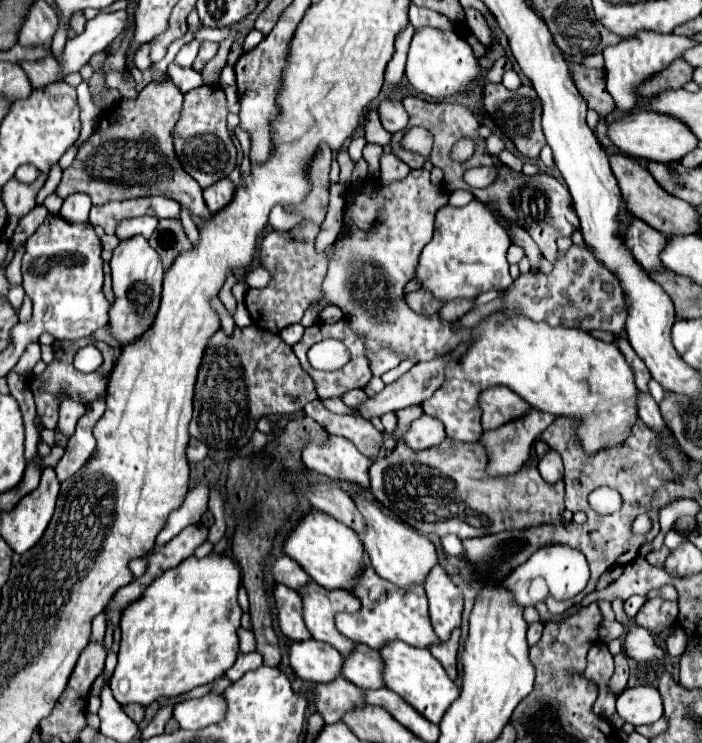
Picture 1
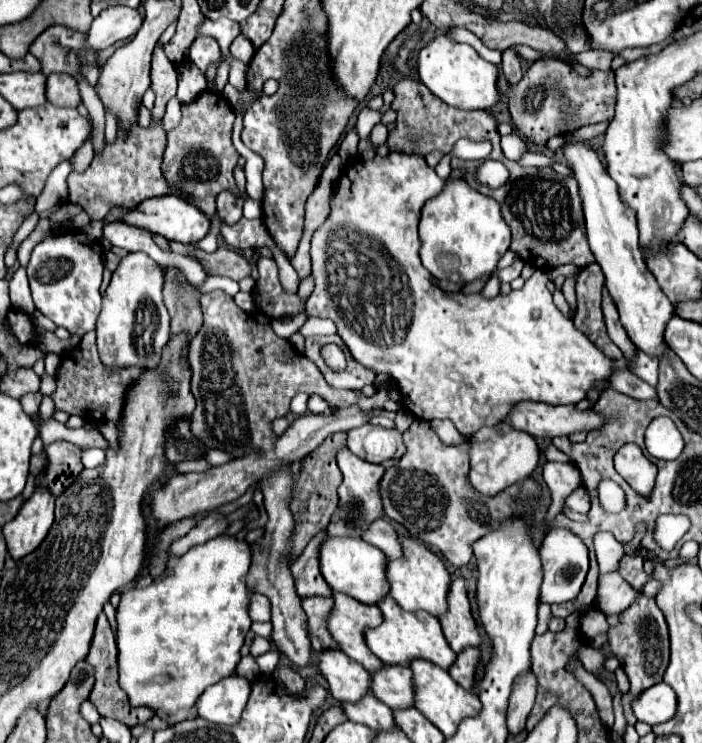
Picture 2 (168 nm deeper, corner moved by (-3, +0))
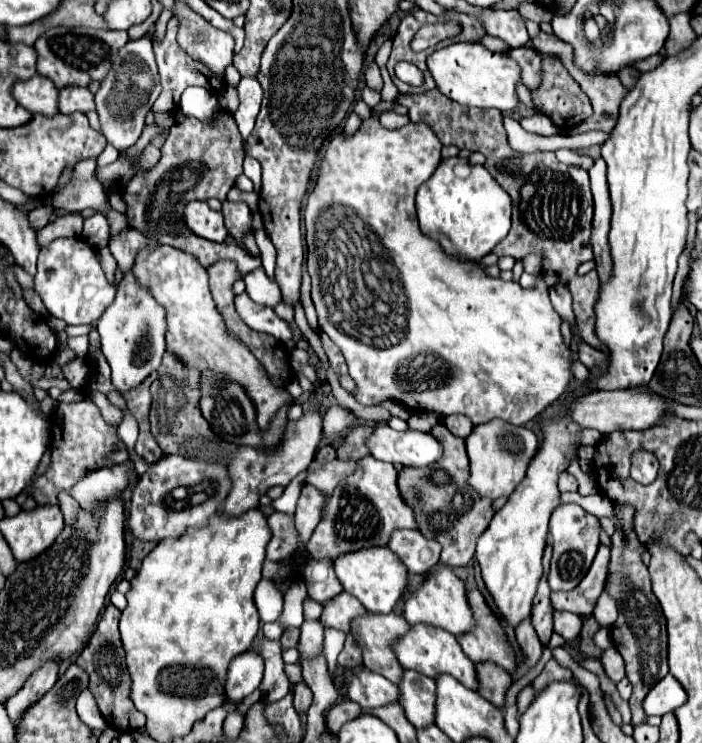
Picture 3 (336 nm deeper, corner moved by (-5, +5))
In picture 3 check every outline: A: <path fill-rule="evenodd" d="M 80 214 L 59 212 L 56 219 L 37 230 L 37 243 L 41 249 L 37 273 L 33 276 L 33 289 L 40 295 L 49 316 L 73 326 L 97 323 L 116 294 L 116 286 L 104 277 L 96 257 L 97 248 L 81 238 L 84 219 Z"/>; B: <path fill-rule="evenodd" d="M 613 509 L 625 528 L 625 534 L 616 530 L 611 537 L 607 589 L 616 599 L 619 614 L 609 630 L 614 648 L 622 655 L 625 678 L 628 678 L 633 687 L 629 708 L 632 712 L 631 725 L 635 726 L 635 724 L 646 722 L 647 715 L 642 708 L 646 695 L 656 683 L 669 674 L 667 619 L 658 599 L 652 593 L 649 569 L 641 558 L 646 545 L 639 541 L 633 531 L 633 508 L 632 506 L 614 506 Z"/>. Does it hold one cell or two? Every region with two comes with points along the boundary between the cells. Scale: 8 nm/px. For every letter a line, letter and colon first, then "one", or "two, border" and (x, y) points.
A: two, border (80, 237), (60, 236), (54, 238), (41, 248)
B: one

